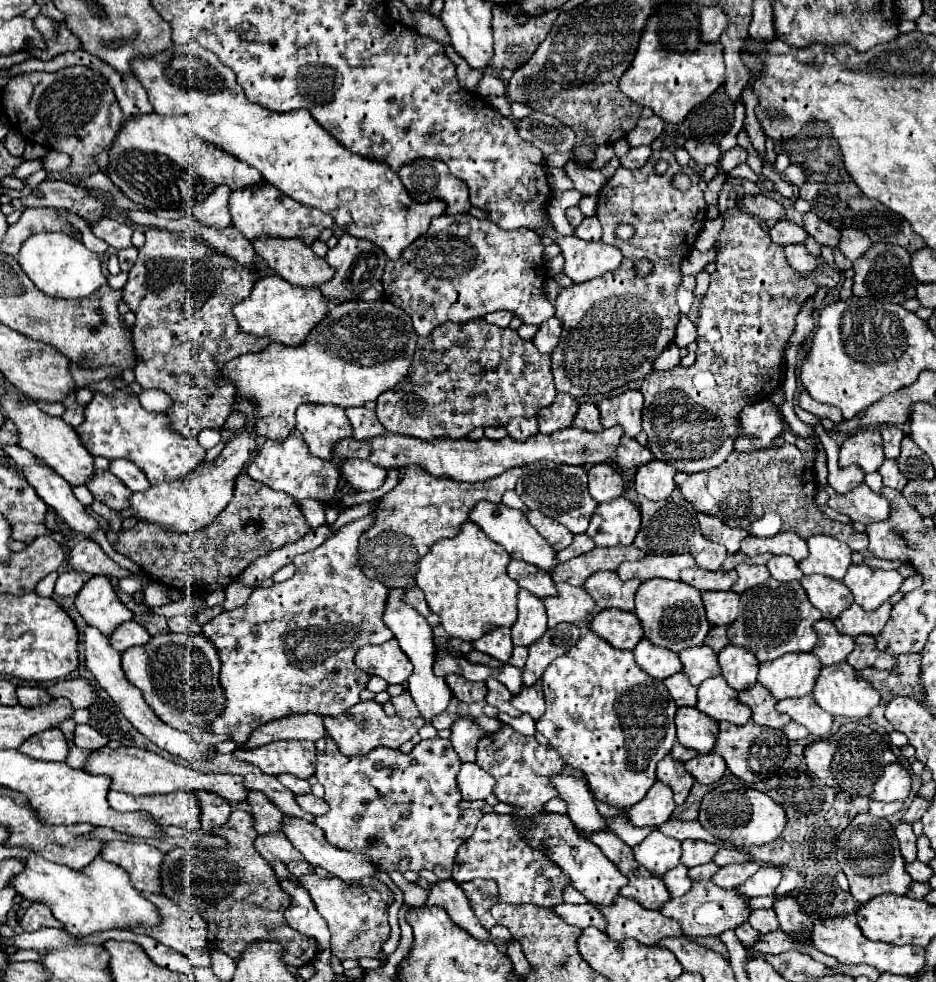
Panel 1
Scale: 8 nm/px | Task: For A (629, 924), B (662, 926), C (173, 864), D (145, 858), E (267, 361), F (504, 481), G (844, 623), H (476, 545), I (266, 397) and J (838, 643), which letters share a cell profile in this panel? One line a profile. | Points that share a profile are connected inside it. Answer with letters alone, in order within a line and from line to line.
A B
C
D
E I
F
G
H
J

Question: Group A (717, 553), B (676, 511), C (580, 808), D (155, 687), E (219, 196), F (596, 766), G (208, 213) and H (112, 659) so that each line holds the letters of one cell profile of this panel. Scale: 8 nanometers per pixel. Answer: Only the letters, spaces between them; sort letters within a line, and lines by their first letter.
A B
C
D
E G
F
H

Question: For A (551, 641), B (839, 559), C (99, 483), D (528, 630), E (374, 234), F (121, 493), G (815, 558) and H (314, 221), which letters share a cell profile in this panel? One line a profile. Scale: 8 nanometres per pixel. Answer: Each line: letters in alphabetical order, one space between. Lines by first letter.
A
B G
C F
D
E
H

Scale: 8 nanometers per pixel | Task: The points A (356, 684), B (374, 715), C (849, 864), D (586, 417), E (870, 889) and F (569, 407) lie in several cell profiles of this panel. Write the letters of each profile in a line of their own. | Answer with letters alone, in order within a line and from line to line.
A
B
C E
D
F

